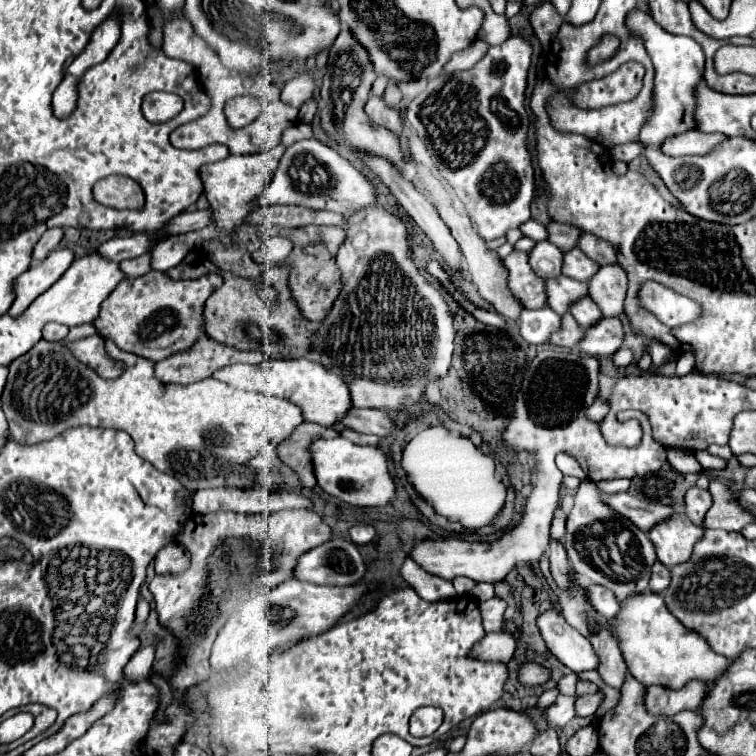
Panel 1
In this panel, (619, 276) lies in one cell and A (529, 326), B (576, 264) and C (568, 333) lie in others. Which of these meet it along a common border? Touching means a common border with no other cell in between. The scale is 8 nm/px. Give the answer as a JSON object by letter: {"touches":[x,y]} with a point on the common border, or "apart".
{"A":"apart","B":{"touches":[594,274]},"C":"apart"}

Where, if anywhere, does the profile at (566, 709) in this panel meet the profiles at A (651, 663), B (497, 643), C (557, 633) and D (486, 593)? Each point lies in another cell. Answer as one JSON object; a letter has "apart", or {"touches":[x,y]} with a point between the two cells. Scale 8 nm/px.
{"A":"apart","B":"apart","C":"apart","D":"apart"}

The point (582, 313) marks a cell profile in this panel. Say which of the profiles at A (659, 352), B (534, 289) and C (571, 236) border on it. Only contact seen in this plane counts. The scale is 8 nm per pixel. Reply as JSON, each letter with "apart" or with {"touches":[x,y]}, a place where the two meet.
{"A":"apart","B":"apart","C":"apart"}

